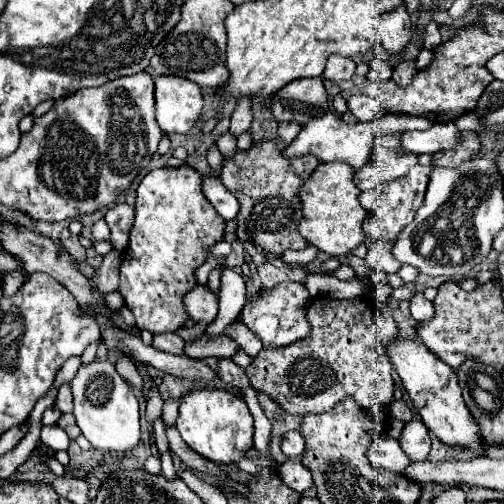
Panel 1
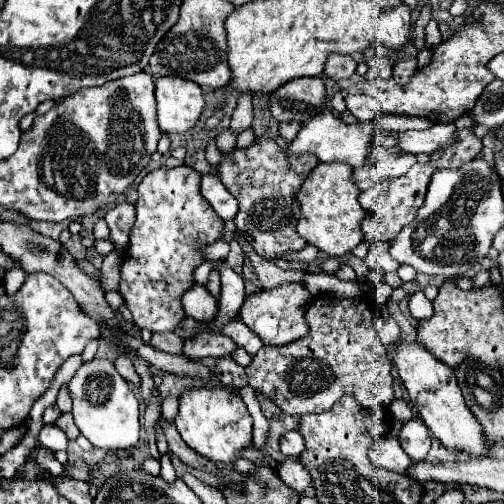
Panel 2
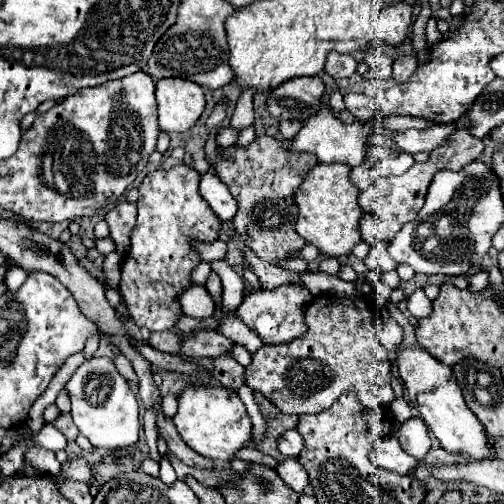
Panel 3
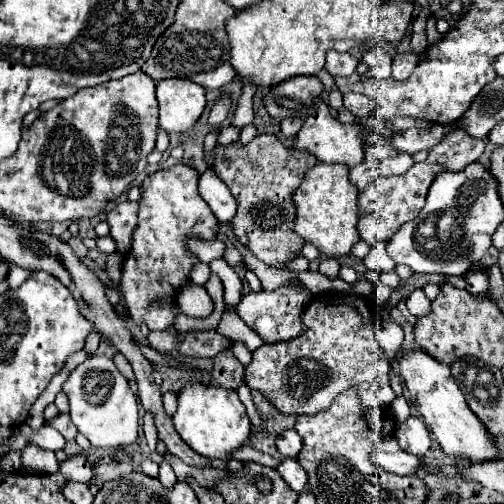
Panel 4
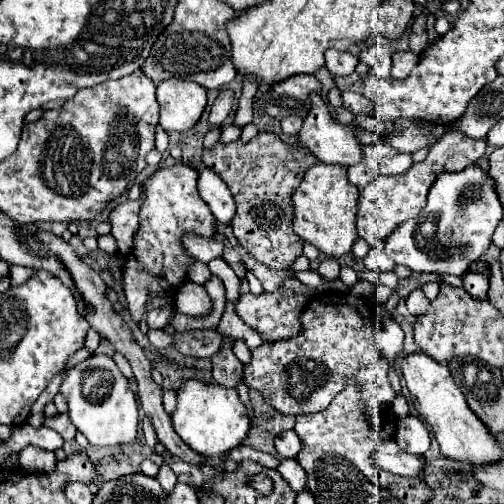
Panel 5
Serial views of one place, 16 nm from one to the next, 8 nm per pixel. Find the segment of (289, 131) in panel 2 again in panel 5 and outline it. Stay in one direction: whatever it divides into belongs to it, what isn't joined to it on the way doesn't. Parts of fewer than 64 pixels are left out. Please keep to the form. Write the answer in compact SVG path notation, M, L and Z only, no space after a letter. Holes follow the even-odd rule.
M286 116L282 120L284 134L296 134L296 132L300 132L300 128L302 128L302 118L298 118L298 116Z

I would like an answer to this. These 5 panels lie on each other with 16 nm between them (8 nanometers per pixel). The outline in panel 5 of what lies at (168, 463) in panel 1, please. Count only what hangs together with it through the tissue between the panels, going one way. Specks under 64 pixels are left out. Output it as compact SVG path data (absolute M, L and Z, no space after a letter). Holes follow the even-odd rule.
M166 462L162 464L162 468L160 468L156 480L162 484L162 488L164 488L166 494L170 494L170 492L174 490L174 486L176 486L176 474L166 466Z

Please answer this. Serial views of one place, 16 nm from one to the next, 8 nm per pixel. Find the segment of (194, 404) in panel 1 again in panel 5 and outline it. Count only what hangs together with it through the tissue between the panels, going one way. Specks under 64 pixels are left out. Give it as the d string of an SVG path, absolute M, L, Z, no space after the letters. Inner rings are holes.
M186 380L176 392L176 410L172 412L172 426L176 434L198 454L224 458L228 450L240 446L250 430L248 410L242 404L236 388L206 384L202 380Z

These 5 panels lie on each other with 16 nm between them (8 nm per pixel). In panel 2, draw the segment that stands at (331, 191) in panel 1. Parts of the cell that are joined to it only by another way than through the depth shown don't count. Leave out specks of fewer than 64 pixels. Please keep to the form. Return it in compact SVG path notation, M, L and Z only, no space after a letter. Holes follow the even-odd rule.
M318 164L296 194L300 204L300 220L296 224L296 232L308 244L314 244L320 252L334 258L350 254L352 248L362 242L360 220L364 218L364 212L358 204L360 190L352 184L350 174L352 168L348 168L348 164Z

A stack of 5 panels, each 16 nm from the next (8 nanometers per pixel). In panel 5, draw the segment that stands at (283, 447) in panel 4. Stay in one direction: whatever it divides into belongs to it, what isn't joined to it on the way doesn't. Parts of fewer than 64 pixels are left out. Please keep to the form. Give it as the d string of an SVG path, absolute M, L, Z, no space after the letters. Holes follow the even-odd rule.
M294 430L282 432L276 438L276 452L280 454L280 458L294 458L300 452L300 438Z

